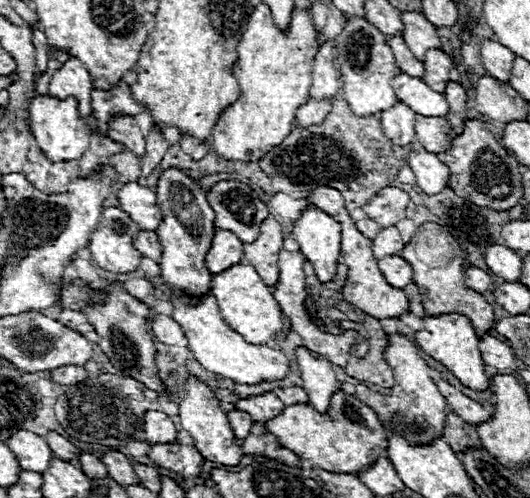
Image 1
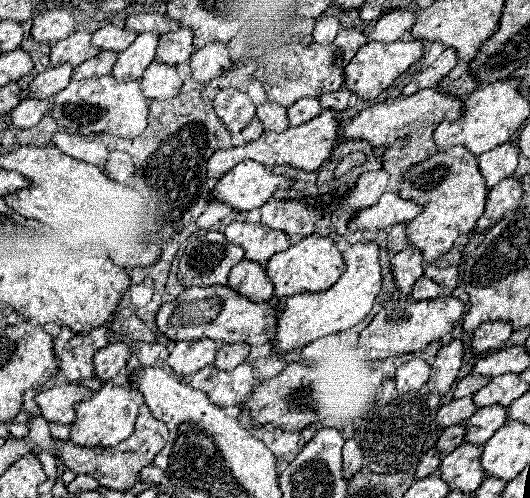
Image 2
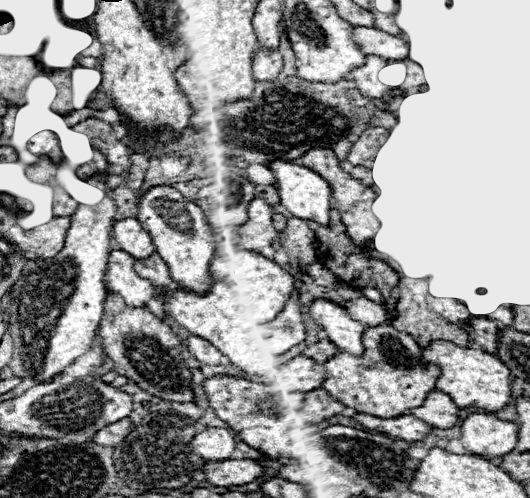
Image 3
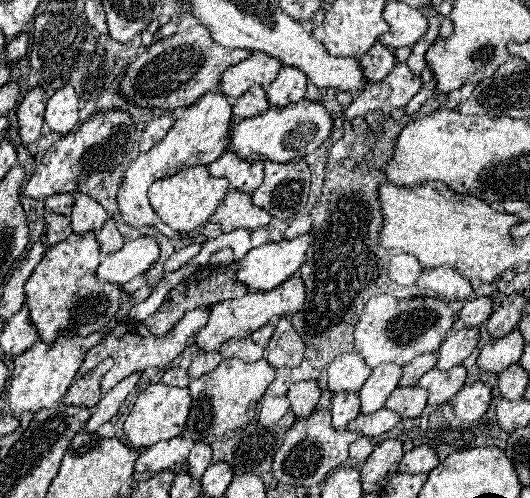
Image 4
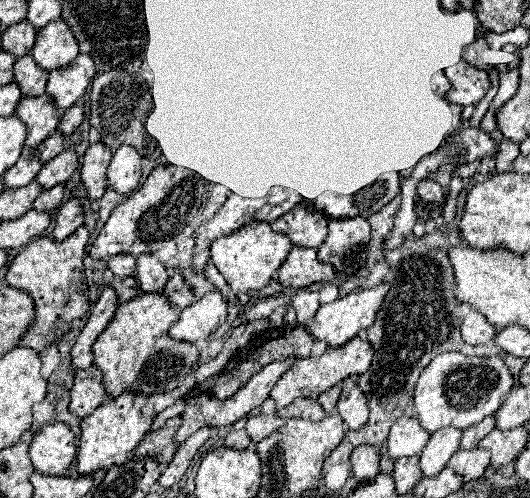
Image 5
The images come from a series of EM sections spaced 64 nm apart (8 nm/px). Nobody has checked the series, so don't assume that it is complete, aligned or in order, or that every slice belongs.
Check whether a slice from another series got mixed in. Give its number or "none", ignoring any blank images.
none

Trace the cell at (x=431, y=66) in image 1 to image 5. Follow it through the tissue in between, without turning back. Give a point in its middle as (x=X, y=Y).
(x=473, y=464)

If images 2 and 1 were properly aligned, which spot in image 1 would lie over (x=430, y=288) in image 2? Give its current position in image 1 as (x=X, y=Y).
(x=241, y=427)

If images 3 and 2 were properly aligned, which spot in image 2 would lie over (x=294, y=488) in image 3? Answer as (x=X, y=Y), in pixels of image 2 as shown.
(x=483, y=330)

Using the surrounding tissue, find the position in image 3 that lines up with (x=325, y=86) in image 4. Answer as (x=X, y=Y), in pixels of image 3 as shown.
(x=114, y=197)

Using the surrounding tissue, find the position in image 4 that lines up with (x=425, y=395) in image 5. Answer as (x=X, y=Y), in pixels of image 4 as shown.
(x=361, y=335)

